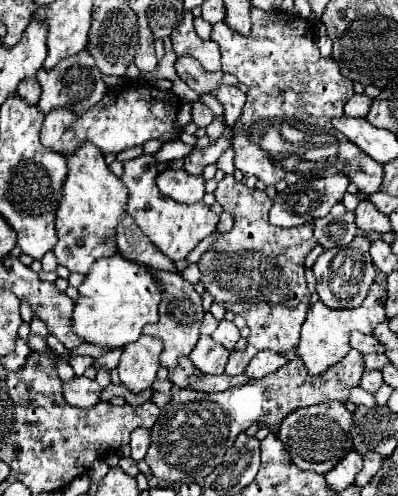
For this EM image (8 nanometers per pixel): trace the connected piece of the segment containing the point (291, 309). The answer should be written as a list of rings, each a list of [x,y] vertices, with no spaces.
[[[234,175],[218,181],[214,191],[216,201],[234,217],[234,225],[226,235],[220,235],[214,245],[198,261],[204,289],[222,303],[226,311],[242,315],[250,329],[244,351],[232,351],[226,365],[226,375],[244,373],[250,359],[262,351],[294,351],[298,345],[300,327],[310,307],[310,291],[304,279],[304,259],[316,247],[312,223],[280,229],[268,223],[272,199],[258,189],[248,189]]]

